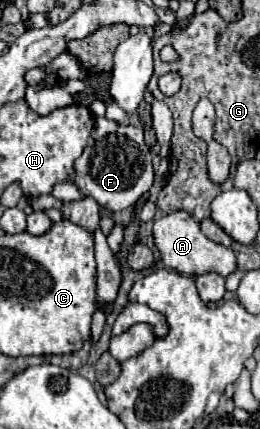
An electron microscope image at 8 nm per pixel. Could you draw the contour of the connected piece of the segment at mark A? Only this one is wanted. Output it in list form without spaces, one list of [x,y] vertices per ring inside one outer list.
[[[180,210],[180,212],[172,212],[172,214],[156,218],[154,228],[152,228],[152,236],[154,236],[156,248],[160,250],[164,266],[178,270],[180,274],[200,276],[200,274],[206,274],[206,272],[216,272],[220,276],[228,276],[230,272],[236,270],[234,252],[230,248],[222,246],[222,244],[208,240],[200,232],[200,224],[188,212]]]

